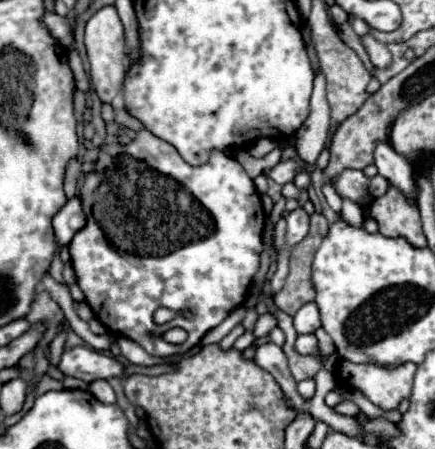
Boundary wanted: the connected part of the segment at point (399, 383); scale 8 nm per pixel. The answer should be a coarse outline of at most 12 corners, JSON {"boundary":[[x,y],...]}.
{"boundary":[[341,359],[339,381],[377,407],[411,395],[415,363],[387,369]]}

